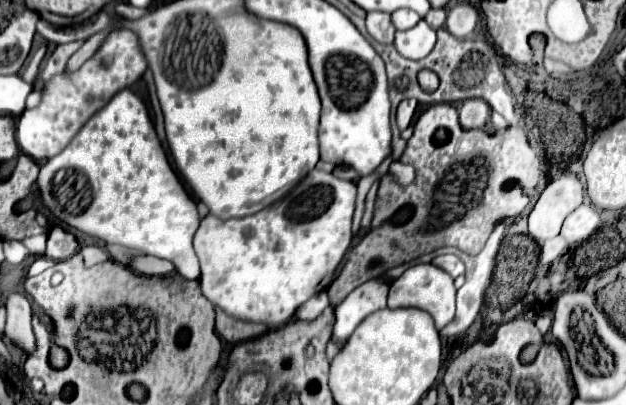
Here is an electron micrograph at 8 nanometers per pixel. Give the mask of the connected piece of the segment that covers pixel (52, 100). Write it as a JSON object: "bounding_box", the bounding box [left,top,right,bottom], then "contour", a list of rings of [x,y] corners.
{"bounding_box":[17,30,147,160],"contour":[[[117,30],[107,36],[101,48],[75,72],[59,72],[43,86],[41,104],[25,110],[17,122],[17,144],[33,160],[49,160],[59,154],[81,126],[103,108],[111,96],[135,84],[147,70],[147,58],[133,30]]]}

